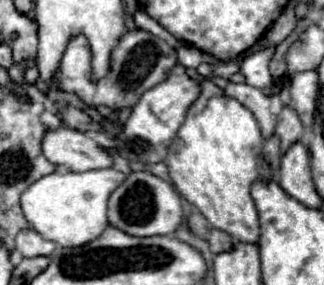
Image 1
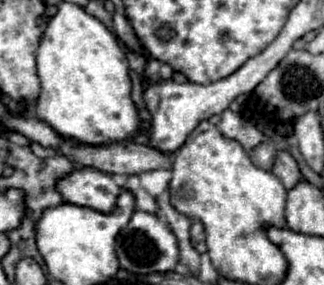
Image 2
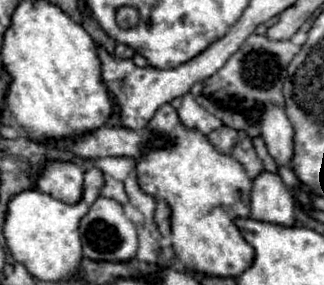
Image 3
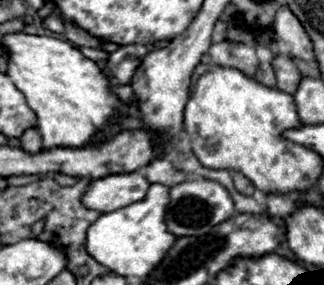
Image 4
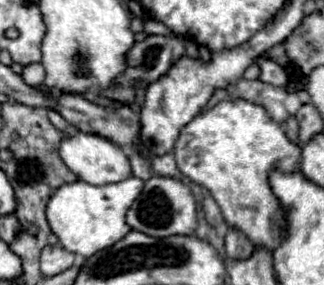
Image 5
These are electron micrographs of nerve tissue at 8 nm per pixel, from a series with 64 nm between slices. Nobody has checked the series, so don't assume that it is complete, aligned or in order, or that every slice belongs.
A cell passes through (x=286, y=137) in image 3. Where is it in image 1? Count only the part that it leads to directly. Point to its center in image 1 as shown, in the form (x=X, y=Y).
(x=304, y=87)

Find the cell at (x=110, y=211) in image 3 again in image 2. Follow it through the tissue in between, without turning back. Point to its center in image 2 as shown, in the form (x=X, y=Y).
(x=147, y=246)

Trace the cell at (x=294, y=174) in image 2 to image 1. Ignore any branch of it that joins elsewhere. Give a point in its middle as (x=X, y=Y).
(x=288, y=127)

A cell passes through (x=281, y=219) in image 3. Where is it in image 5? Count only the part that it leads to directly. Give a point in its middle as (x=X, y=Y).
(x=319, y=163)

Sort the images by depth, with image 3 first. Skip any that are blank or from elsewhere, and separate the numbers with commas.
3, 2, 4, 5, 1

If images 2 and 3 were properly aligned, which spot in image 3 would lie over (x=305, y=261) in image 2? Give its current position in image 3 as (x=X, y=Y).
(x=266, y=246)

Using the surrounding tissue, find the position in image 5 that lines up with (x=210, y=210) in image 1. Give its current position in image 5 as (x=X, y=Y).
(x=220, y=194)

